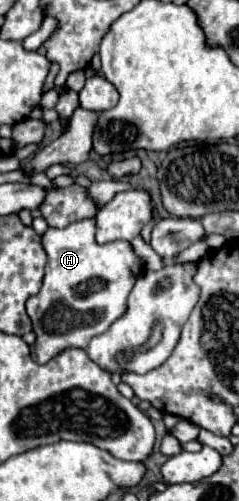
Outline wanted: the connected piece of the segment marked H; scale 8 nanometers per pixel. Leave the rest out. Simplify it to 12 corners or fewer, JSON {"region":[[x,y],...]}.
{"region":[[95,218],[43,234],[27,300],[47,364],[87,348],[143,274],[131,242],[99,246]]}

